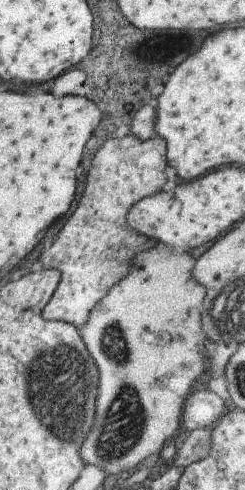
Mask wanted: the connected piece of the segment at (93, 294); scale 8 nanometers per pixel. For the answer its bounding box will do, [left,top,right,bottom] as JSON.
[39,133,165,325]

